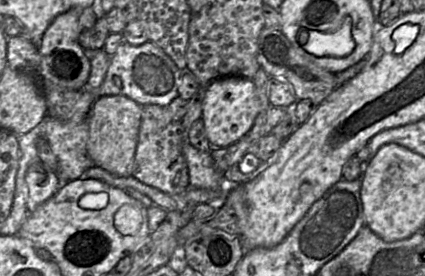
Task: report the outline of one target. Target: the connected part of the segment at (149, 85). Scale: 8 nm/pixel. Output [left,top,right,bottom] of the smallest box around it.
[102,41,184,107]

